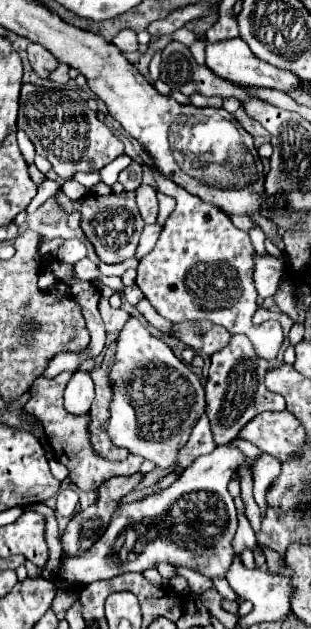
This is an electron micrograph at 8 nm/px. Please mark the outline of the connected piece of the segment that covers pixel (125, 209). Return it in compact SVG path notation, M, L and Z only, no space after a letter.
M64 192L56 194L56 202L66 210L66 214L80 212L80 216L82 216L80 226L82 226L86 238L92 242L98 258L106 264L124 262L124 260L136 256L136 248L138 248L138 240L140 240L144 222L140 218L134 198L136 198L134 192L120 192L120 194L112 192L112 194L100 196L100 198L90 192L90 194L82 196L80 200L70 200Z

